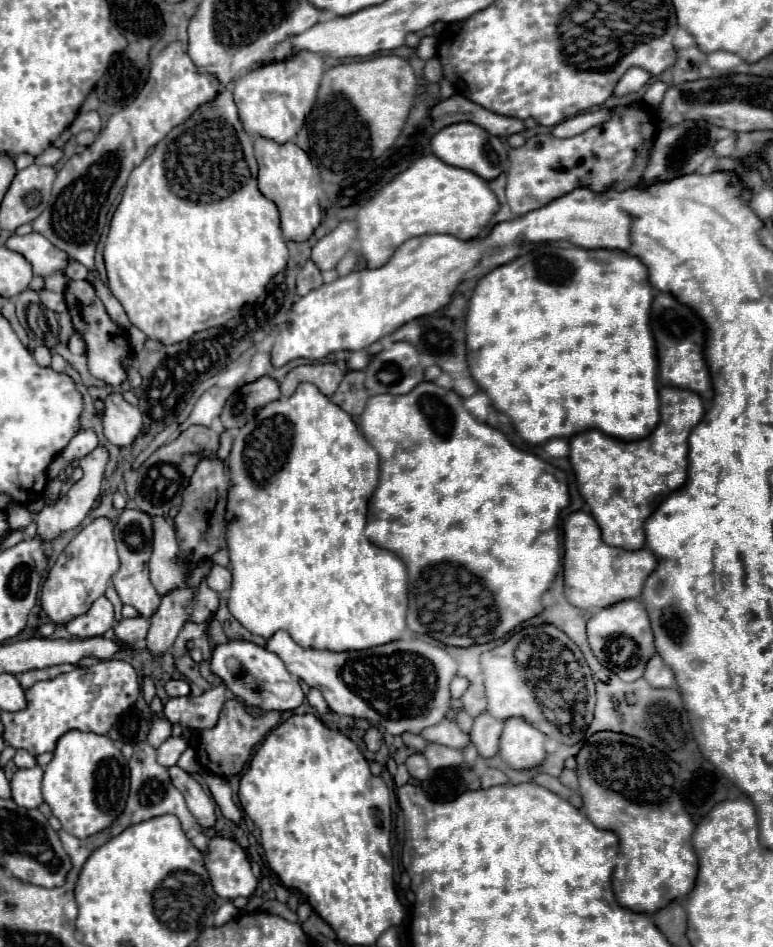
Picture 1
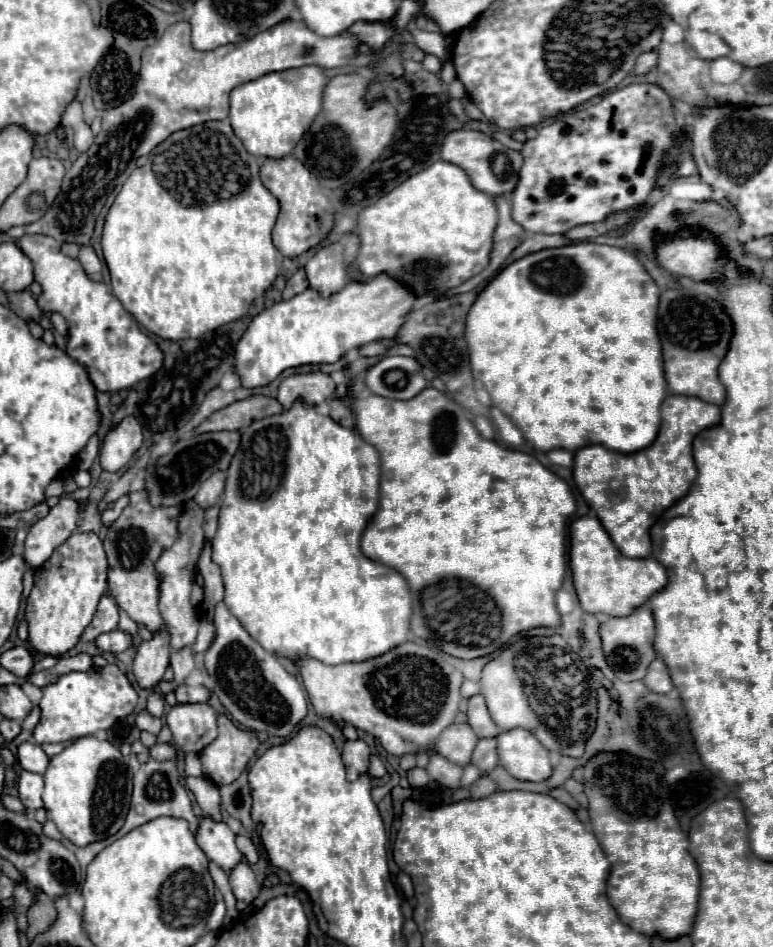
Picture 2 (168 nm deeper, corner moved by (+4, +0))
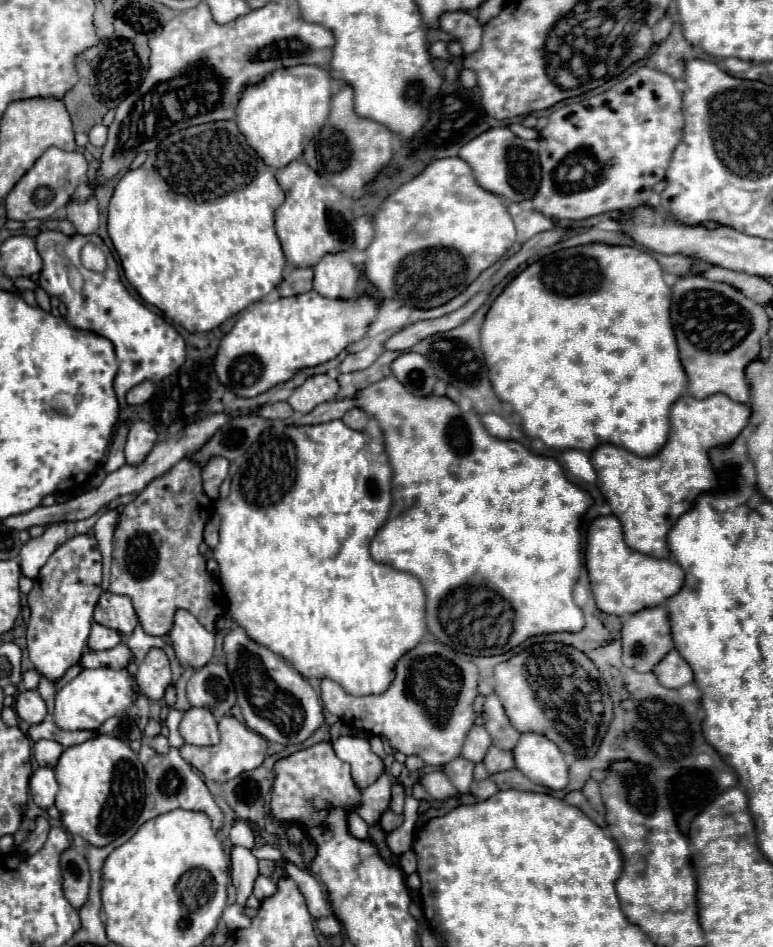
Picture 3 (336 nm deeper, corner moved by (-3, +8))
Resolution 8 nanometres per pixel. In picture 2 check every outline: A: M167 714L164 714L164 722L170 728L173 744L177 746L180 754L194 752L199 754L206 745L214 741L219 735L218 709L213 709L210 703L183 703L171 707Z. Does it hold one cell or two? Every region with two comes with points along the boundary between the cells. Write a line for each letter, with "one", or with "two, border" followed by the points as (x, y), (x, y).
A: one

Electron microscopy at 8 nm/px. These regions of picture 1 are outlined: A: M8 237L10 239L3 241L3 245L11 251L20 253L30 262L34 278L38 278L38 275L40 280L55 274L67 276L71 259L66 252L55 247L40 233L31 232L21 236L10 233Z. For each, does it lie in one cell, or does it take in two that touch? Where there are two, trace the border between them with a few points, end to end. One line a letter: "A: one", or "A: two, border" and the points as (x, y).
A: one

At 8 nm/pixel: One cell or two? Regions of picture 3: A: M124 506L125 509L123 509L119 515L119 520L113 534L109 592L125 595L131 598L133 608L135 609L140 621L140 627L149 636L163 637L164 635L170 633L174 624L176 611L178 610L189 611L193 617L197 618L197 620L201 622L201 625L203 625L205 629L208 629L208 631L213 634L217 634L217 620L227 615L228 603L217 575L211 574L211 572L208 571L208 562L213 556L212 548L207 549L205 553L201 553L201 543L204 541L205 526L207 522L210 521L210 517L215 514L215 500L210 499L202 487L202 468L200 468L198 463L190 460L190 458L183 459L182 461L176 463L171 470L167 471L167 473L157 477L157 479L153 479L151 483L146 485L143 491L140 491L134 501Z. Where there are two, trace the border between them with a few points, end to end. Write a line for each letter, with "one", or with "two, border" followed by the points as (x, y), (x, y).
A: one

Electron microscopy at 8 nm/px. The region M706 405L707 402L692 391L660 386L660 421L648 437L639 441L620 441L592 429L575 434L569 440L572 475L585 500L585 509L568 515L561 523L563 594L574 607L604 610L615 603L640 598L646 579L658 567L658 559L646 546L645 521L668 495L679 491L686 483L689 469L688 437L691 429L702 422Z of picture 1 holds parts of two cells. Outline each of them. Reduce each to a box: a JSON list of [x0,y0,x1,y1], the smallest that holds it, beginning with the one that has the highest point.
[[569,386,707,551],[561,509,658,610]]

